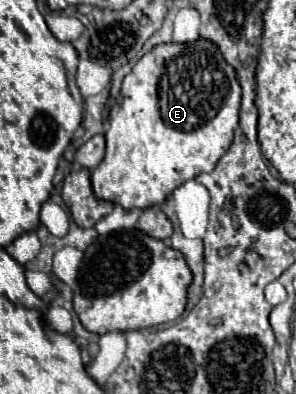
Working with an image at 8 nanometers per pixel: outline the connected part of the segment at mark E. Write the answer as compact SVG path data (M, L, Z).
M198 39L194 43L186 43L186 45L176 45L176 43L164 43L154 47L150 53L146 53L132 69L130 75L126 75L124 83L122 83L122 91L116 99L116 105L110 111L110 129L106 131L106 157L104 161L92 171L92 189L94 195L102 201L108 201L112 205L120 205L122 209L130 211L142 211L146 207L154 207L154 205L162 205L170 191L174 191L174 187L180 187L186 179L196 179L200 173L204 171L212 171L218 163L218 159L226 153L226 149L232 143L232 135L234 129L238 127L238 109L240 109L240 85L234 77L234 69L224 61L222 53L218 51L218 47L206 39Z

